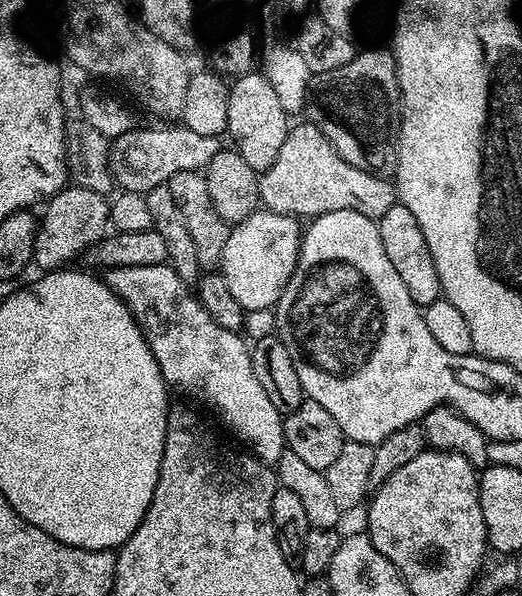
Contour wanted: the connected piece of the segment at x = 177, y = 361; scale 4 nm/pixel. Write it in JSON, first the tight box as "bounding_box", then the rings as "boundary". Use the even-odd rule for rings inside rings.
{"bounding_box":[104,263,287,465],"boundary":[[[169,263],[111,268],[104,279],[130,307],[167,385],[215,408],[219,418],[247,444],[243,445],[253,455],[265,464],[277,465],[287,449],[282,429],[284,416],[272,406],[268,394],[264,394],[264,386],[260,386],[260,378],[256,378],[247,341],[241,336],[242,341],[235,329],[216,323],[198,301],[191,285],[181,280]]]}

